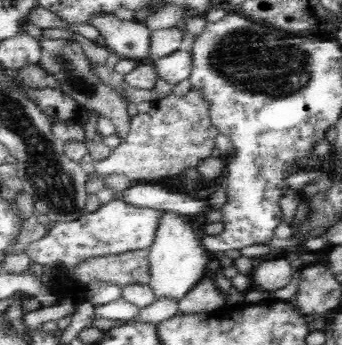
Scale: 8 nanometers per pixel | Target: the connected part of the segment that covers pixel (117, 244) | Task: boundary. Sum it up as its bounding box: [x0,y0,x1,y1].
[24,198,165,300]

